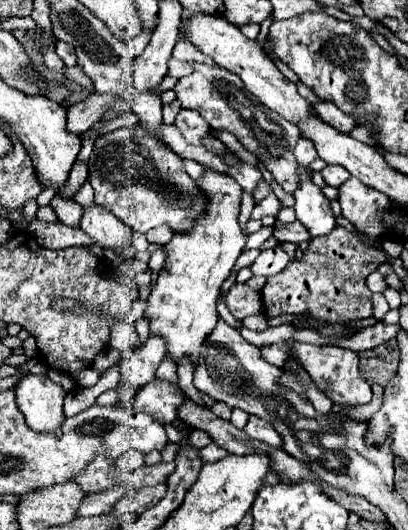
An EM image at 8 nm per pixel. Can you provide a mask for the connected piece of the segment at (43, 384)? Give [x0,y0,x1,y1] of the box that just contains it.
[16,374,64,434]

